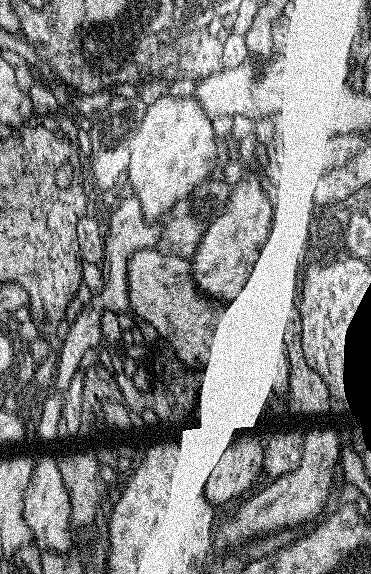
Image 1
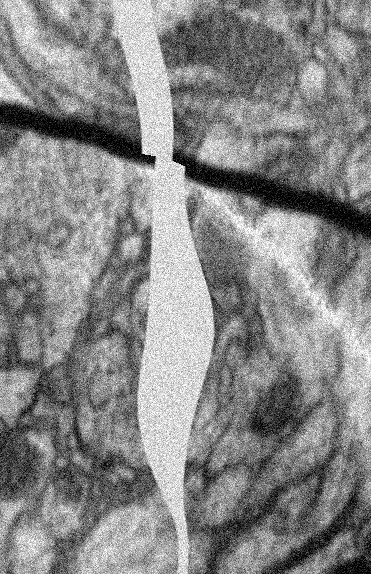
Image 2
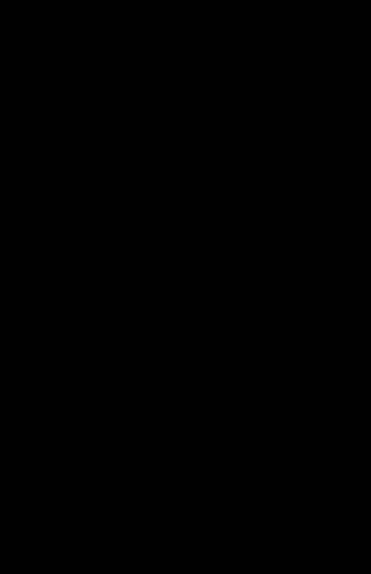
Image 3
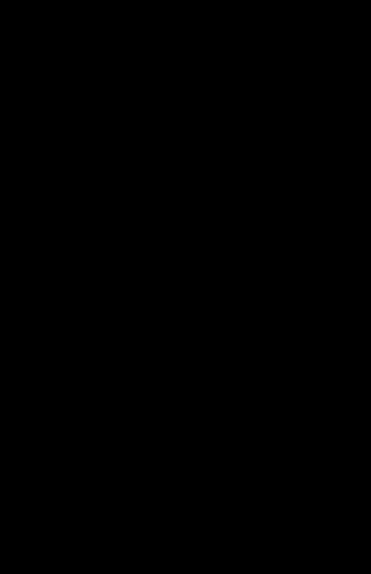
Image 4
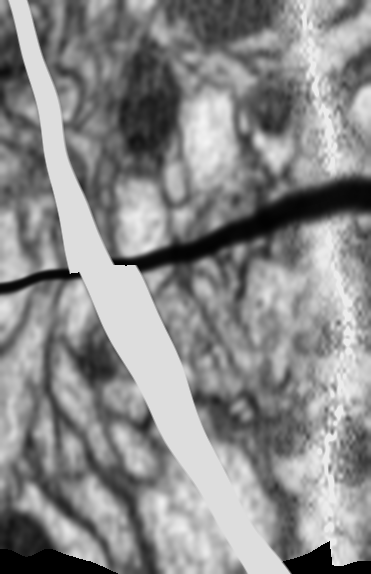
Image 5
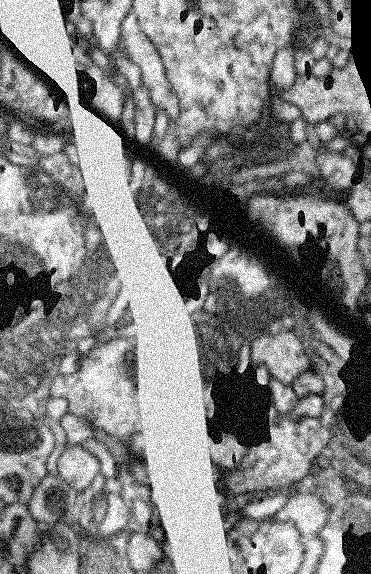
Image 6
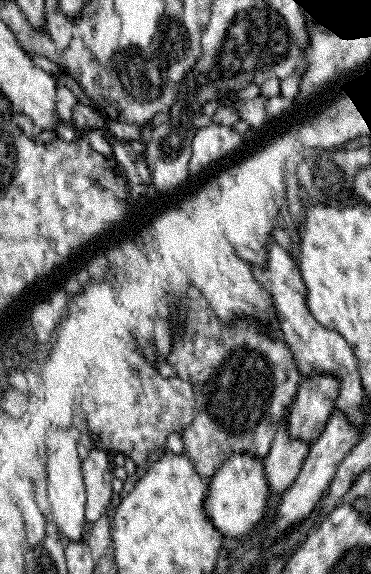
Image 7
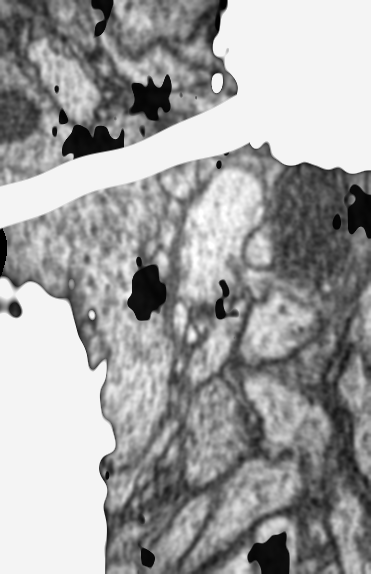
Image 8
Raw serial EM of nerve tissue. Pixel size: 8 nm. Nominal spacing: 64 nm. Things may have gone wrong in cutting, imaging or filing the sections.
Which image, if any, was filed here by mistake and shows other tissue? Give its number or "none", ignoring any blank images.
6

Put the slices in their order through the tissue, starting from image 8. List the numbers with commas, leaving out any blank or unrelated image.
8, 5, 2, 1, 7

